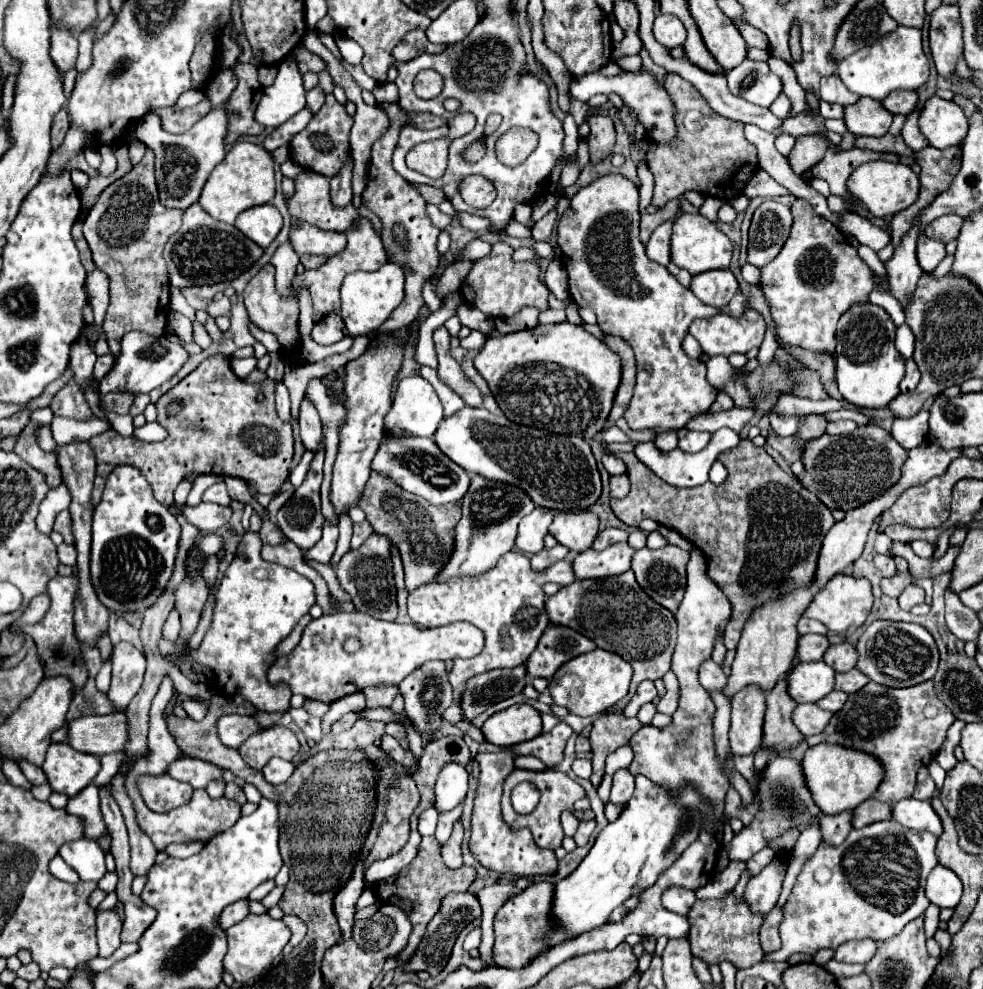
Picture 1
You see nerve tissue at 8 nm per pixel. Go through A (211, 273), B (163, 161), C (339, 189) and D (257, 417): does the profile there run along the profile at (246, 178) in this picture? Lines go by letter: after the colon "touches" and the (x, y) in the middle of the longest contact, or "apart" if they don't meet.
A: touches (212, 217)
B: touches (210, 175)
C: apart
D: apart

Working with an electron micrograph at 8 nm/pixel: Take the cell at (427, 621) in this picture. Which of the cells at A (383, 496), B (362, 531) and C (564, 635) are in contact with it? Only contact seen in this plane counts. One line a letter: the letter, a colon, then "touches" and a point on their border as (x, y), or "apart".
A: touches (420, 585)
B: apart
C: touches (538, 643)

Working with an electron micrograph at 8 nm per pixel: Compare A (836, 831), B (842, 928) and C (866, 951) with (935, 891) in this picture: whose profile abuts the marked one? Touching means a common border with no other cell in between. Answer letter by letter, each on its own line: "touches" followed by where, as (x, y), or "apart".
A: apart
B: touches (925, 884)
C: apart

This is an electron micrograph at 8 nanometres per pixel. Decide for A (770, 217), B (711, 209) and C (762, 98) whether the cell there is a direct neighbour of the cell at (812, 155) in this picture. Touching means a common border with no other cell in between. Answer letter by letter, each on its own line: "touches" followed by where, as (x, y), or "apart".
A: apart
B: apart
C: apart

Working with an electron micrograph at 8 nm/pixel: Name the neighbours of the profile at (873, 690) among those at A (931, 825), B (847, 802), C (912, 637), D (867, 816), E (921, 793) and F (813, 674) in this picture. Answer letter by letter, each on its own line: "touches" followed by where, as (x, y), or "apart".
A: touches (902, 799)
B: touches (864, 754)
C: touches (898, 687)
D: touches (882, 801)
E: touches (916, 779)
F: apart

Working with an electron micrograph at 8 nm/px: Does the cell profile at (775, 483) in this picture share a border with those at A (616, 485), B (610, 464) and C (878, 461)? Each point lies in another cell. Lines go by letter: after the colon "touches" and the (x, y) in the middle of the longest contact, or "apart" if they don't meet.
A: touches (629, 488)
B: touches (623, 462)
C: touches (814, 494)

